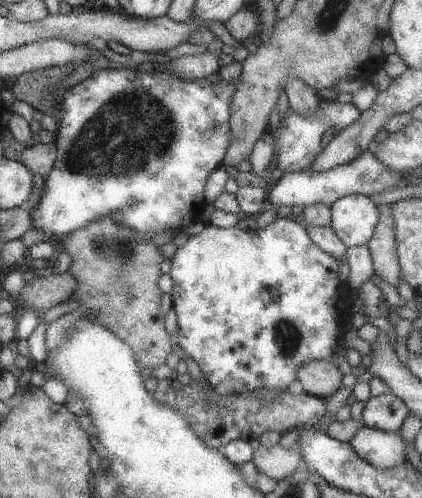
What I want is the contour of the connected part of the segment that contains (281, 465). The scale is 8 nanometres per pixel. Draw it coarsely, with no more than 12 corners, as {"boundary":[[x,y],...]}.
{"boundary":[[297,441],[289,450],[260,445],[250,460],[261,475],[278,481],[300,459]]}

